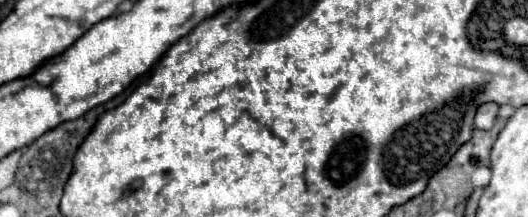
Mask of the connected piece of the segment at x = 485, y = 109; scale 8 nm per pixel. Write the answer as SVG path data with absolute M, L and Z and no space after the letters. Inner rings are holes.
M487 102L487 104L481 104L477 108L477 114L475 114L475 128L479 130L489 130L497 118L497 110L499 106L493 104L493 102Z

